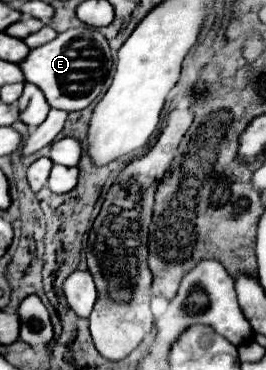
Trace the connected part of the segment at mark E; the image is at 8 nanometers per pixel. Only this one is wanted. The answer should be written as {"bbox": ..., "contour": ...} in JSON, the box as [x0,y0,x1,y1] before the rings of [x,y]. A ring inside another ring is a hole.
{"bbox":[21,27,111,111],"contour":[[[77,27],[59,33],[53,41],[31,49],[25,63],[21,63],[25,81],[37,85],[53,109],[81,111],[89,107],[99,93],[111,71],[111,51],[107,39],[93,27]]]}

